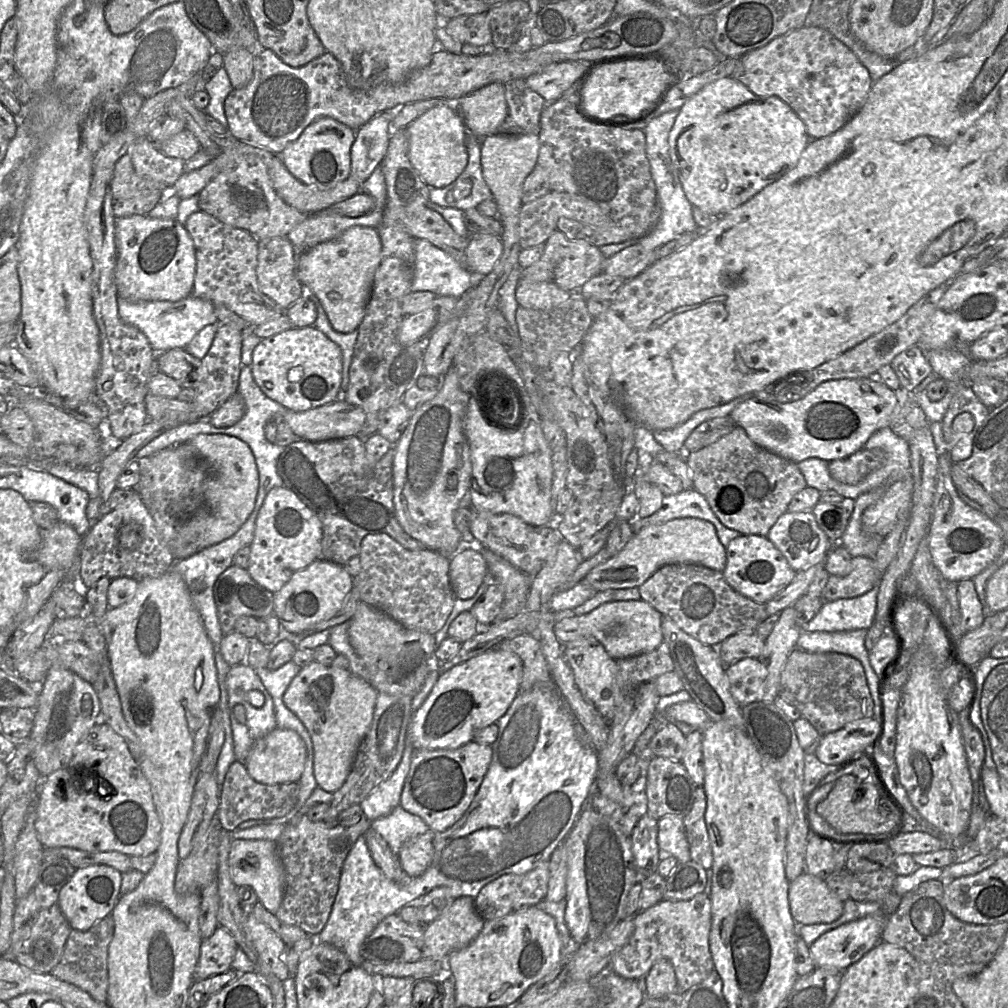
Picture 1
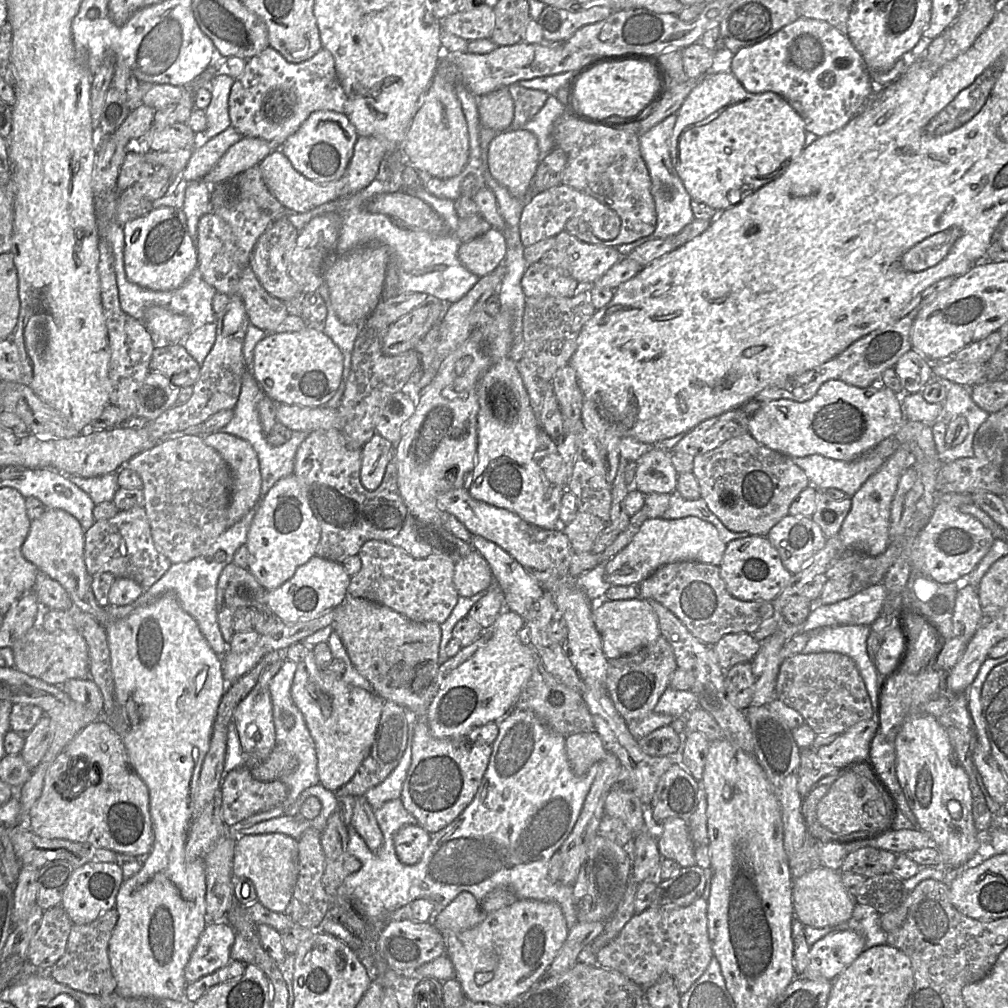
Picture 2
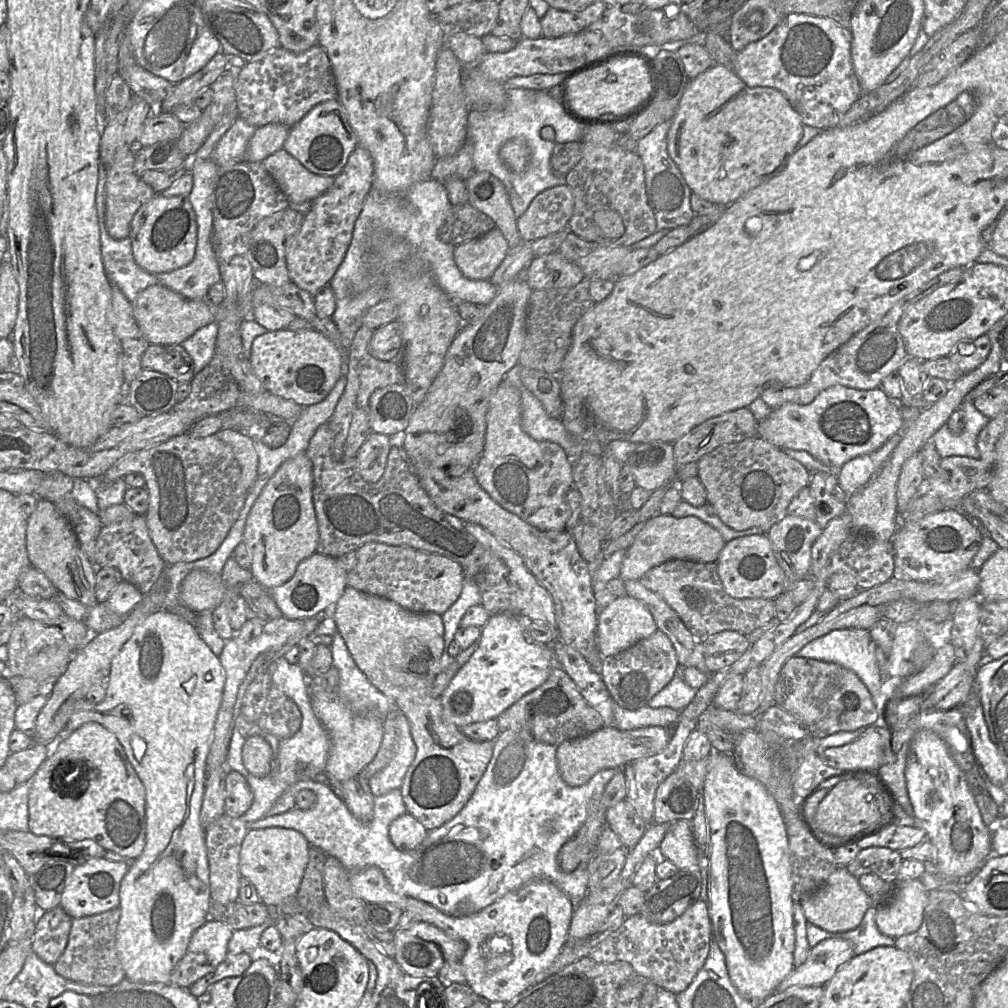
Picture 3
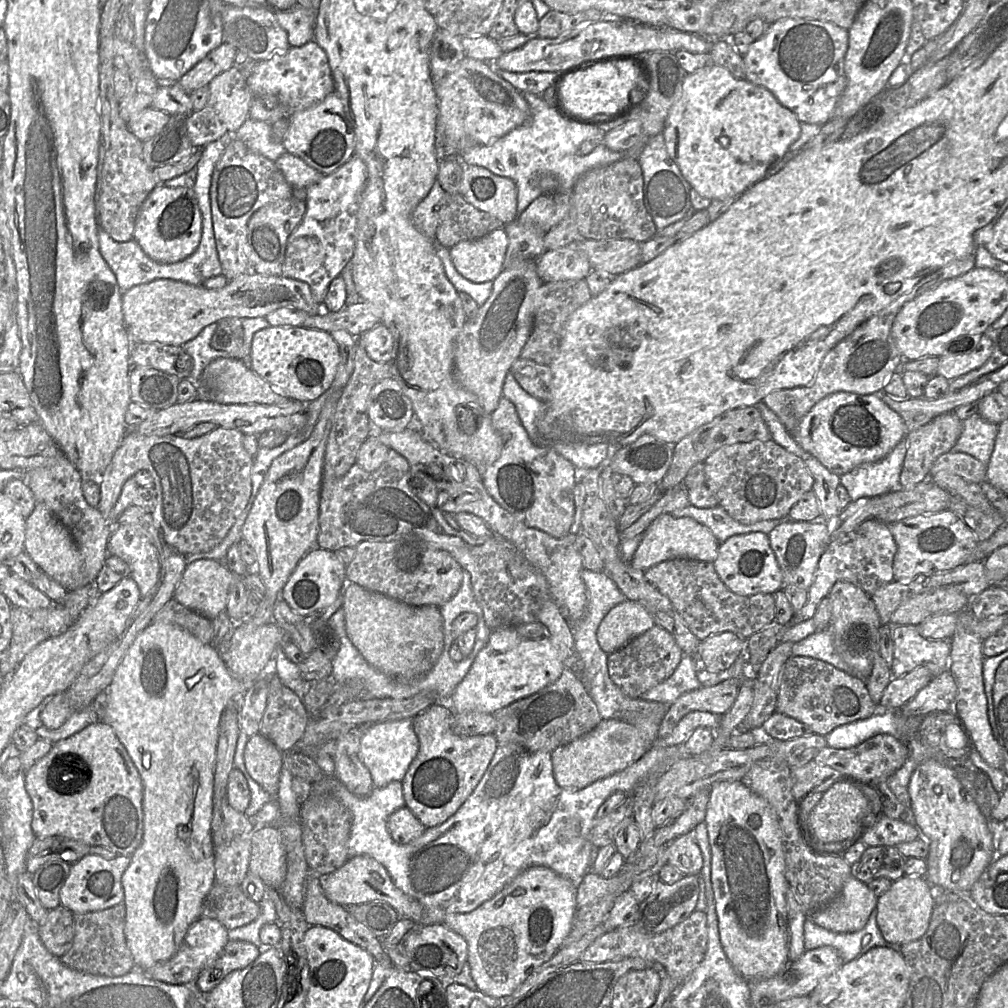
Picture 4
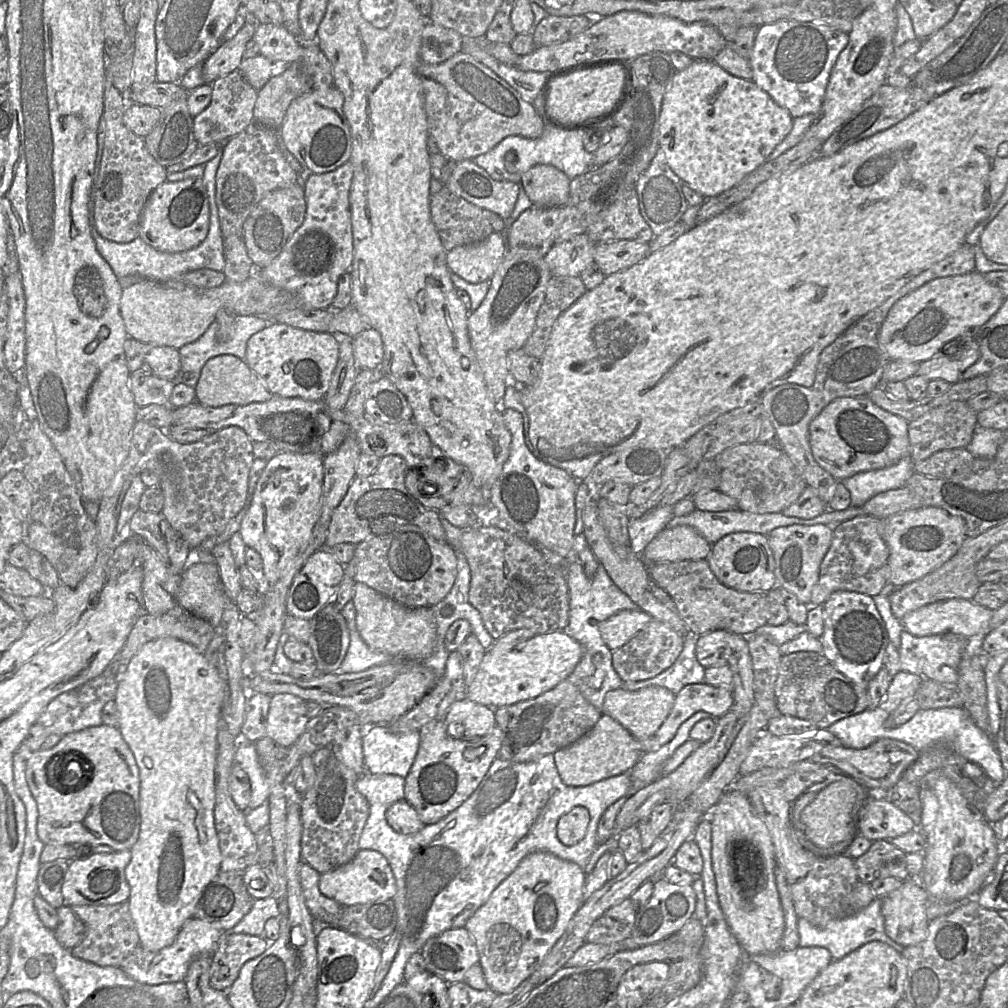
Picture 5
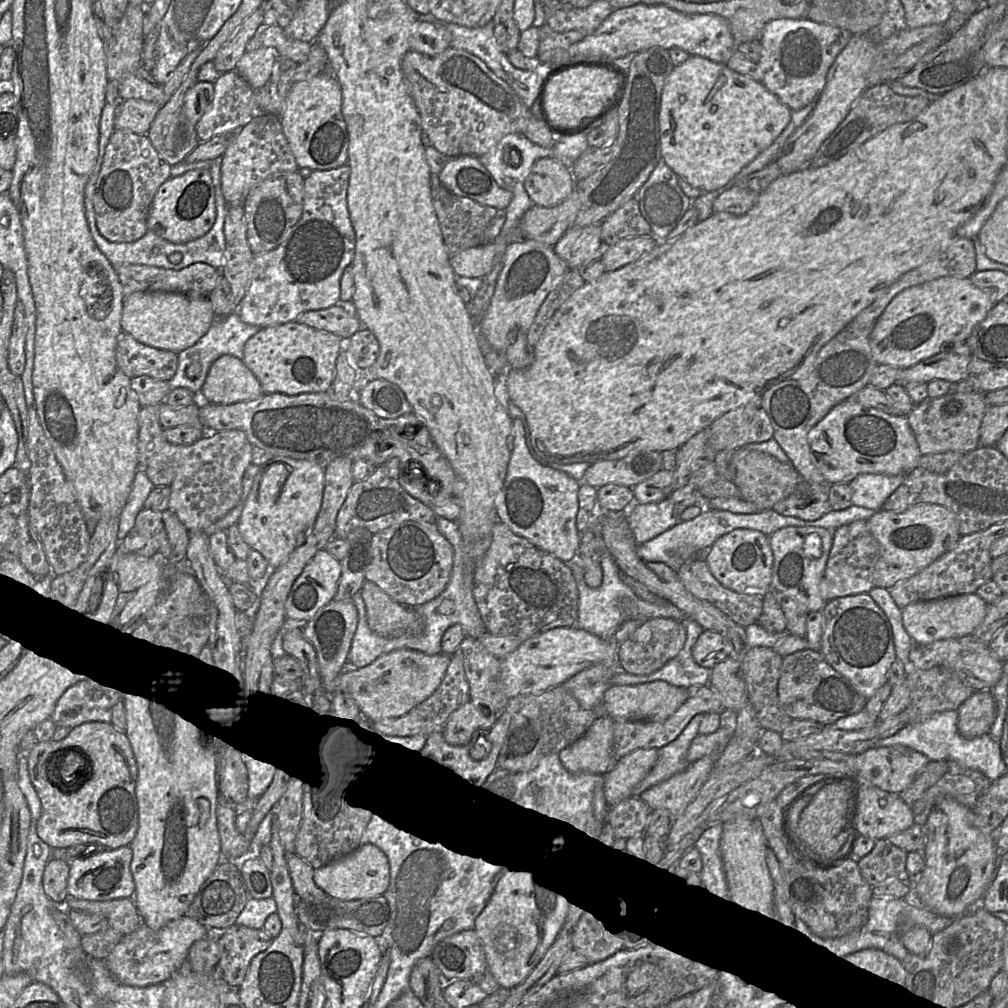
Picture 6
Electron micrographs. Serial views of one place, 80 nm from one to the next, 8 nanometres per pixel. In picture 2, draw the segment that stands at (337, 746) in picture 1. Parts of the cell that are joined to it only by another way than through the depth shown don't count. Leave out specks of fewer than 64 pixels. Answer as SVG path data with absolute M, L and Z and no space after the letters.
M313 648L298 667L291 686L291 697L301 711L315 743L319 783L335 792L355 775L374 742L384 701L374 692L347 684L342 676L320 670Z

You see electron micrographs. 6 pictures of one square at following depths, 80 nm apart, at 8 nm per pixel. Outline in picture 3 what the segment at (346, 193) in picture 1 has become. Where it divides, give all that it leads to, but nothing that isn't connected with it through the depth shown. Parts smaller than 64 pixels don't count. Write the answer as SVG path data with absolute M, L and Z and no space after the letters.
M284 149L266 157L262 164L290 204L312 201L334 182L333 176L310 172Z

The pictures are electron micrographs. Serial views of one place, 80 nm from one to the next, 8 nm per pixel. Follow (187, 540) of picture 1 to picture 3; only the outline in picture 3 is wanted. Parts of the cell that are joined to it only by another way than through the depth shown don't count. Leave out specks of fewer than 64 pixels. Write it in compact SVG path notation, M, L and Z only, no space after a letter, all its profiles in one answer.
M221 429L217 437L232 448L241 468L243 486L250 491L256 480L258 468L258 455L253 436L233 429Z

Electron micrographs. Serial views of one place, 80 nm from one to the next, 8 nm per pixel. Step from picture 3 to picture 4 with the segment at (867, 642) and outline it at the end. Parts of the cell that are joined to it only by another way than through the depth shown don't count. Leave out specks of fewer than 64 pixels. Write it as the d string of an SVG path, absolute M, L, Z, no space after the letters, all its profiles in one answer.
M817 630L794 643L792 656L806 656L822 660L852 675L852 670L836 652L833 637L828 630Z

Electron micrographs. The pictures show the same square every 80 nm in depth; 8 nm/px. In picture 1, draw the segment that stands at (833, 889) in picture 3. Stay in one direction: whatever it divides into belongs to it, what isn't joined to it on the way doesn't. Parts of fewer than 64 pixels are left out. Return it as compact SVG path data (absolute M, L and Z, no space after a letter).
M803 872L790 882L789 903L793 919L798 926L832 923L843 913L844 902L827 886L825 879Z

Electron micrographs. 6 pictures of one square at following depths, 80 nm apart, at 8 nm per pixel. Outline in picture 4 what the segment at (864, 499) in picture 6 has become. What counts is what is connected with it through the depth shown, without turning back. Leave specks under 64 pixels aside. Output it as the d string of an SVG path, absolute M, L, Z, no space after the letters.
M905 436L883 459L861 464L840 476L840 484L847 490L851 501L903 489L900 475L907 444L908 439Z

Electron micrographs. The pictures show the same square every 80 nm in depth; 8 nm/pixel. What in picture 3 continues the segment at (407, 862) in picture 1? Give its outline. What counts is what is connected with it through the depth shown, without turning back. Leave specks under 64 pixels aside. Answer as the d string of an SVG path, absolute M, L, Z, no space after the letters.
M410 813L398 817L389 827L389 836L393 845L400 851L417 848L428 835L428 830Z

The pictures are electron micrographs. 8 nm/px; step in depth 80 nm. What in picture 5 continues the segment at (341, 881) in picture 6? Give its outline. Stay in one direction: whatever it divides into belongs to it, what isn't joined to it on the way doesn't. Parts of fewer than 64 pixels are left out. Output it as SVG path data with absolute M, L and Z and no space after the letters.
M359 849L348 863L320 874L319 889L323 895L342 906L393 899L397 892L394 874L388 860L380 852L371 849Z

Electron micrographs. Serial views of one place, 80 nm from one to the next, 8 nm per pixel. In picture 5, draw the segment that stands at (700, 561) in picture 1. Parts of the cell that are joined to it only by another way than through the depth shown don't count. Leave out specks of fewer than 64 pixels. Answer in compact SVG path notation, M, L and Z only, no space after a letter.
M687 525L666 527L645 547L641 556L646 563L707 559L712 545Z

